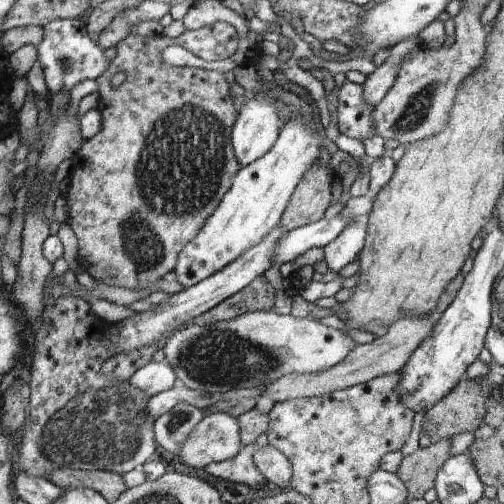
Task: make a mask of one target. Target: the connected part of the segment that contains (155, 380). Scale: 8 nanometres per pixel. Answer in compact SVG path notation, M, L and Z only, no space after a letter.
M166 360L149 362L130 379L130 382L151 397L172 390L180 383L173 366Z

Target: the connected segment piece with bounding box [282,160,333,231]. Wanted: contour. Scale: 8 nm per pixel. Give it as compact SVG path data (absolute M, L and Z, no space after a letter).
M317 160L305 174L303 180L299 182L299 186L297 186L297 190L295 190L289 202L288 210L284 211L282 222L287 230L293 231L324 218L327 208L329 208L331 202L333 202L333 200L331 200L331 176L329 176L329 169L331 168L327 168L327 166L324 166Z

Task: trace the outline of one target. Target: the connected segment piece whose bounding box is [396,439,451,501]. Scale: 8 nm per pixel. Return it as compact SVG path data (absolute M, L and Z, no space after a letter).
M449 439L435 441L402 458L396 478L407 490L406 501L422 499L423 494L434 487L437 472L450 458L450 446Z

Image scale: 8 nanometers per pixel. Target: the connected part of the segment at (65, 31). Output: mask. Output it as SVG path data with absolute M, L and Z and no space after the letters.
M58 19L43 27L44 38L38 47L38 60L46 77L49 94L57 94L59 90L69 93L82 80L101 78L111 66L111 60L105 56L105 48L86 37L83 24L86 20L83 19Z

